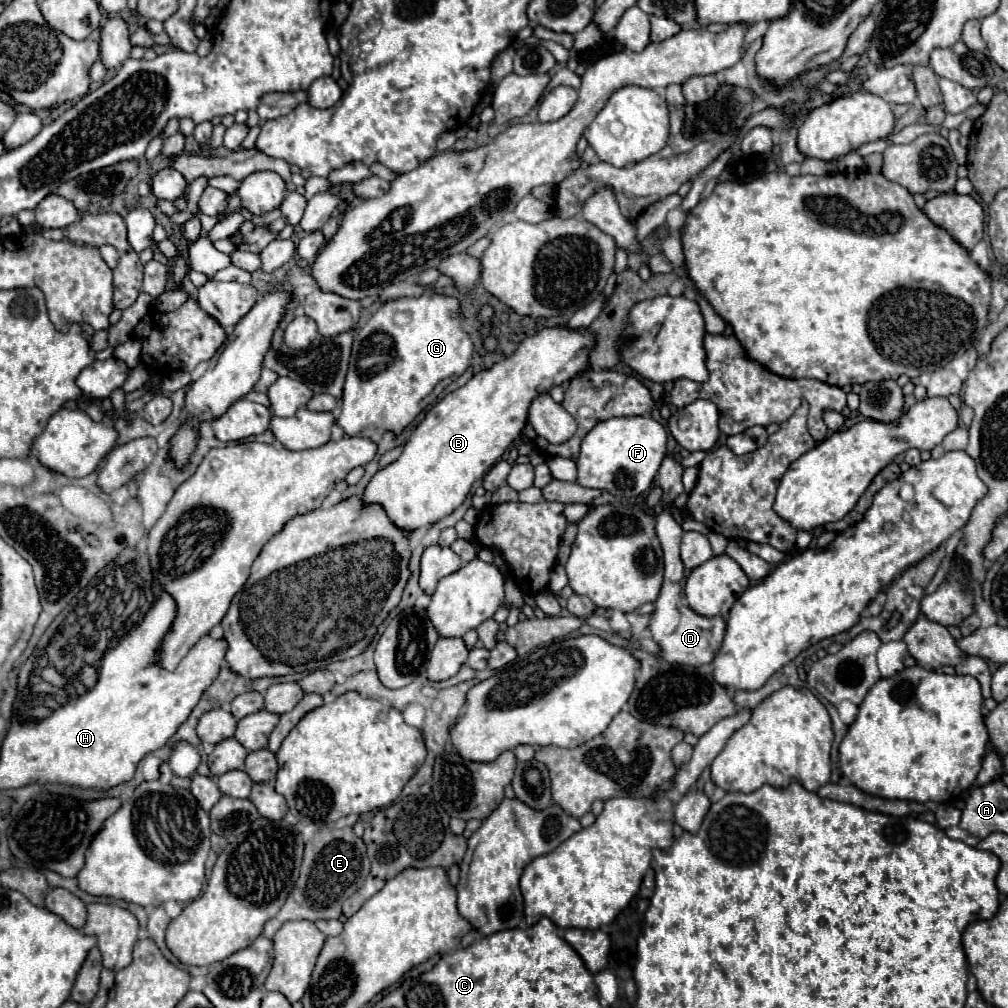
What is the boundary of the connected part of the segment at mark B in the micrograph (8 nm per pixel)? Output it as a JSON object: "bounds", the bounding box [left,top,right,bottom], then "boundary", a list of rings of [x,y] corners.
{"bounds":[362,327,592,533],"boundary":[[[564,327],[542,329],[534,337],[524,339],[518,345],[518,351],[496,363],[492,369],[486,369],[474,375],[464,387],[448,393],[442,401],[438,401],[424,417],[424,421],[414,429],[410,439],[406,441],[402,455],[380,469],[362,493],[362,505],[380,505],[388,513],[390,521],[408,533],[414,533],[420,527],[432,525],[444,517],[448,517],[454,509],[458,509],[470,487],[476,479],[484,477],[486,471],[502,457],[502,453],[518,439],[524,429],[528,417],[528,405],[532,397],[538,393],[550,391],[554,385],[566,385],[572,377],[582,373],[588,367],[588,357],[584,357],[584,349],[592,345],[592,337],[588,337],[588,329],[580,329],[580,333],[568,333]]]}

